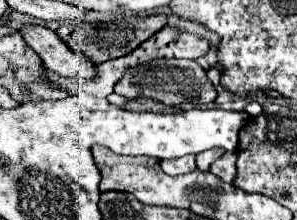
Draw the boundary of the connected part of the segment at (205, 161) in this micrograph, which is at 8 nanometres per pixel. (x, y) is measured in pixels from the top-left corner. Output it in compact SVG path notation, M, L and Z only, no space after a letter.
M211 148L211 150L199 152L199 154L197 154L197 168L199 168L201 172L207 172L209 166L211 166L217 158L223 156L223 152L225 152L225 150L219 150L219 148Z

